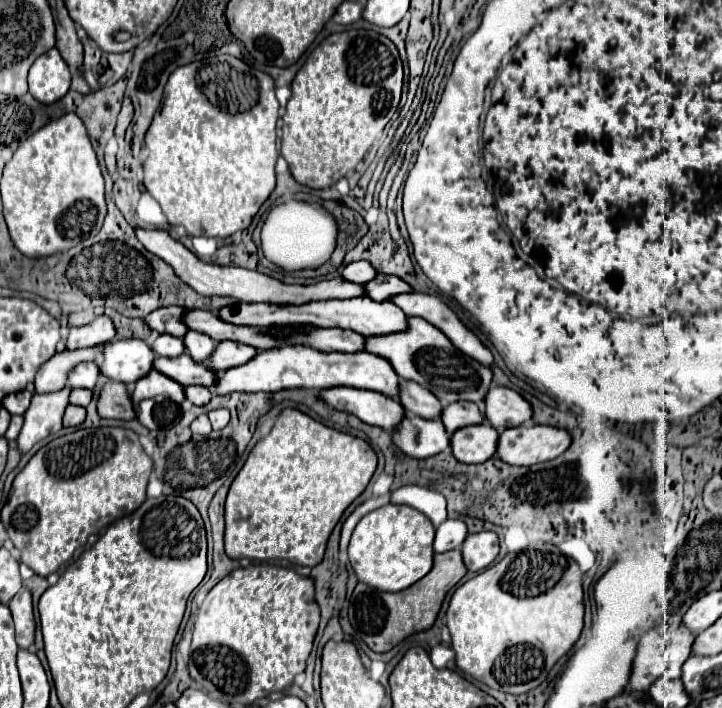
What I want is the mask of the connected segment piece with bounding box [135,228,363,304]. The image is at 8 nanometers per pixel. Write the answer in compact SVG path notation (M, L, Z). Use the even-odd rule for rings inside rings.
M137 228L137 238L139 242L165 260L175 274L189 284L193 290L197 290L201 296L233 296L241 302L271 302L271 304L305 304L311 300L329 300L329 298L353 298L353 296L363 296L363 286L347 282L343 278L333 278L333 280L323 280L317 284L309 286L293 286L293 284L283 284L271 276L251 272L247 268L233 268L233 266L219 266L219 264L207 264L201 262L191 250L187 250L181 242L173 240L165 230L141 230Z

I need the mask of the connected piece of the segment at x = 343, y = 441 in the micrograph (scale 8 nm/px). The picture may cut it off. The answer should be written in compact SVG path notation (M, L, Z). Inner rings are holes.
M285 408L271 432L249 452L235 476L225 502L225 552L229 558L289 560L291 564L317 566L323 560L325 544L347 506L367 488L377 468L375 450L361 438L343 434L315 422L307 414Z

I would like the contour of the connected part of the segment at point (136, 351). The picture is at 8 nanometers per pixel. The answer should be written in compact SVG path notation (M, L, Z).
M113 340L105 346L103 356L105 360L99 366L101 374L125 384L135 384L149 374L157 358L153 348L143 340Z

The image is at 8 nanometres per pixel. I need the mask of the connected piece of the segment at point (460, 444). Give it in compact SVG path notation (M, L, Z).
M487 422L455 430L451 436L451 450L463 464L485 462L497 450L497 430Z

